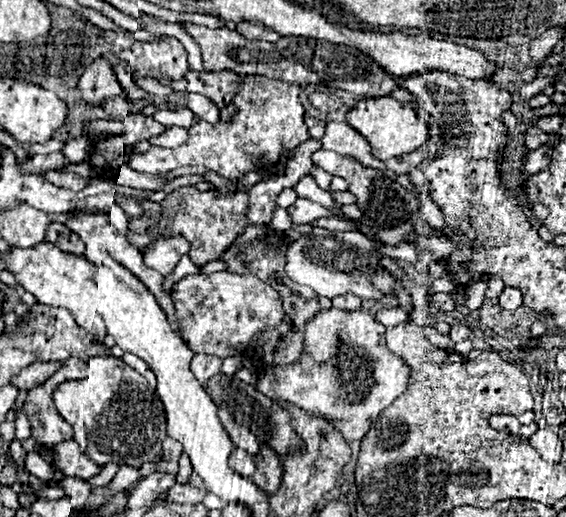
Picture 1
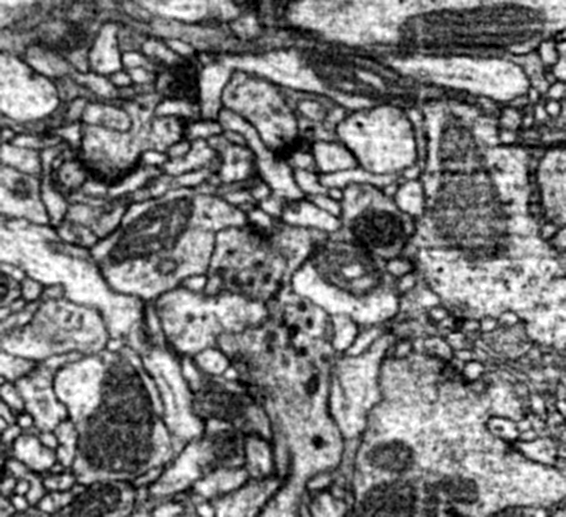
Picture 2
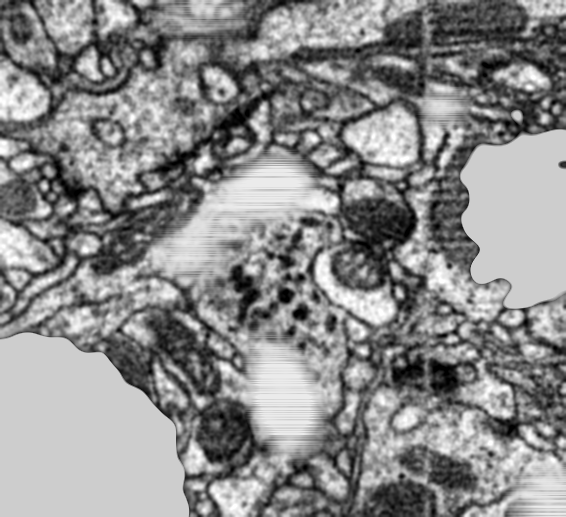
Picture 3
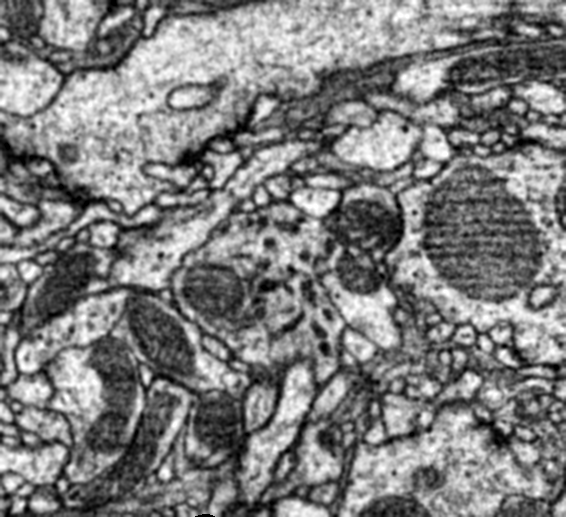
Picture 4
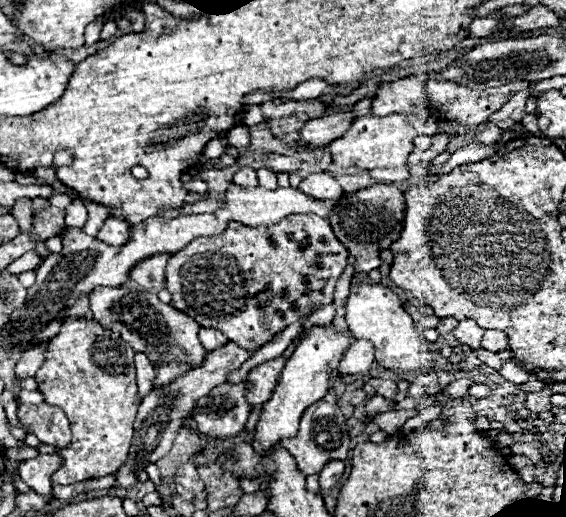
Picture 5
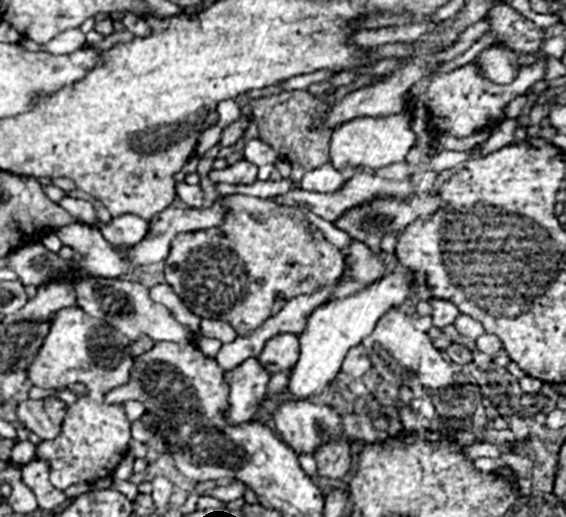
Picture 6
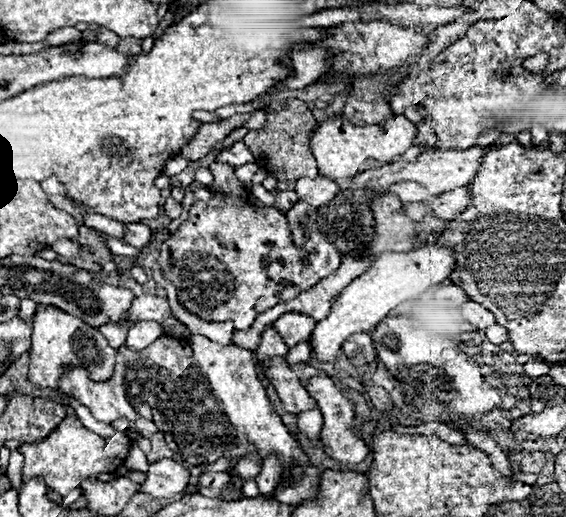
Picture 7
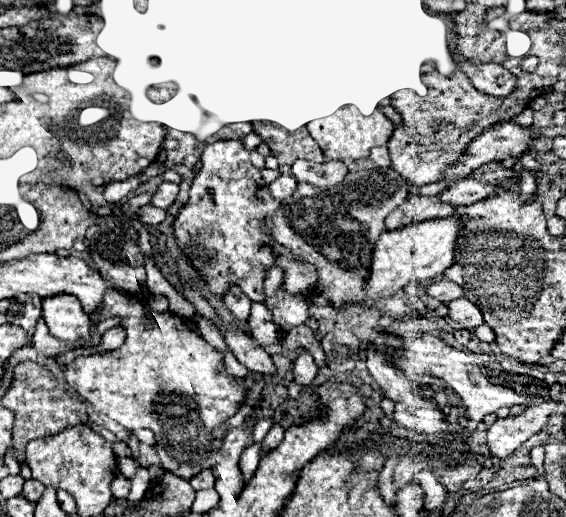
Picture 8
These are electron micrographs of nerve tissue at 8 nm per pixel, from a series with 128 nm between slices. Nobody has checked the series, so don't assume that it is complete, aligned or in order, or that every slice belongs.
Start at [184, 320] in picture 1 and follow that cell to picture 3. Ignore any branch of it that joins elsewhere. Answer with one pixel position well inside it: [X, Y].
[76, 333]

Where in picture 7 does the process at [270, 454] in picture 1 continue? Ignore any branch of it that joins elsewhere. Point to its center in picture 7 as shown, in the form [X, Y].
[295, 328]

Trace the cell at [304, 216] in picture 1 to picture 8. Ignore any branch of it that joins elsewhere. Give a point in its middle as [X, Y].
[320, 175]

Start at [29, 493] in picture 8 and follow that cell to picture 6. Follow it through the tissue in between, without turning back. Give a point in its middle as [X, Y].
[23, 453]

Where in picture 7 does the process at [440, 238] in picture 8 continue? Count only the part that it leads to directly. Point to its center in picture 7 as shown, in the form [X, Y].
[395, 278]

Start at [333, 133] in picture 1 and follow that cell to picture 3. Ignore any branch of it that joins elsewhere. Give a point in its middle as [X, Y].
[326, 155]

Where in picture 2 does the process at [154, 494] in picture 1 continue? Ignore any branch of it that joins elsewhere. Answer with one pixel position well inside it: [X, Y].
[223, 446]

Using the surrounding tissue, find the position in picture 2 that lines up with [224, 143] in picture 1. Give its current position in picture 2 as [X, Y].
[222, 154]

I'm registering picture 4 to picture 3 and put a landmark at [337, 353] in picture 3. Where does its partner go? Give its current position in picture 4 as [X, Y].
[330, 361]

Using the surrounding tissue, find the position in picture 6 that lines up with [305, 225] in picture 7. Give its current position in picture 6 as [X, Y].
[314, 216]

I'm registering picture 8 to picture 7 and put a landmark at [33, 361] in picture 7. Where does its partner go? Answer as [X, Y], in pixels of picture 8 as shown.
[48, 362]

